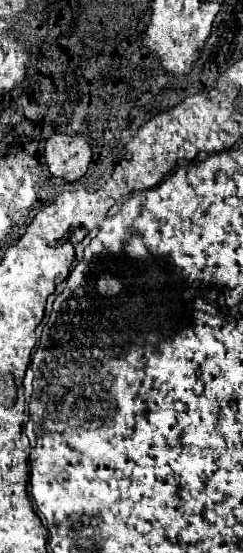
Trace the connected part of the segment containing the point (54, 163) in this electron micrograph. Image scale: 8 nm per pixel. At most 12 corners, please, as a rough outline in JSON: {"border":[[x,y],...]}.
{"border":[[58,134],[44,156],[52,176],[74,182],[92,150],[84,136]]}

